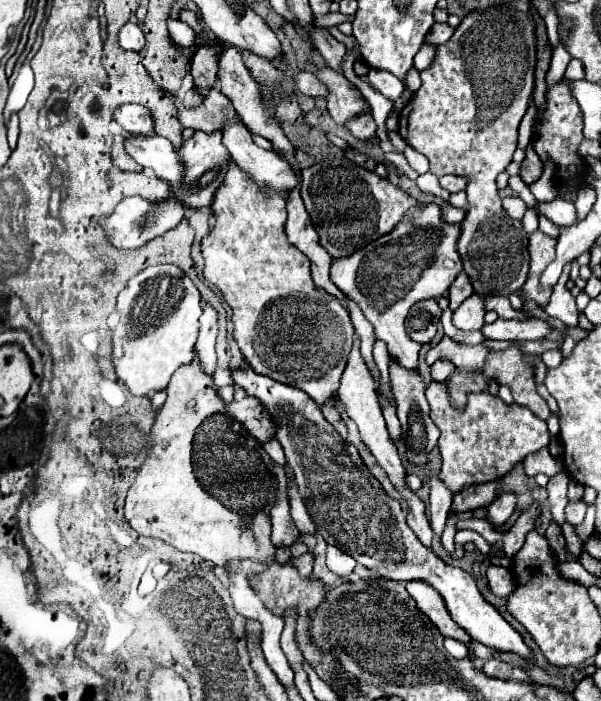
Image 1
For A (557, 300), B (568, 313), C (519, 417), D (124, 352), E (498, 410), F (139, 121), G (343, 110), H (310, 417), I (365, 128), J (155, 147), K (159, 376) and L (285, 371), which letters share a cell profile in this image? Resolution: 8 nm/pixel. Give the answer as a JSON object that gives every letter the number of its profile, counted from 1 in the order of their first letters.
{"A":1,"B":1,"C":2,"D":3,"E":2,"F":4,"G":5,"H":6,"I":7,"J":8,"K":3,"L":9}

